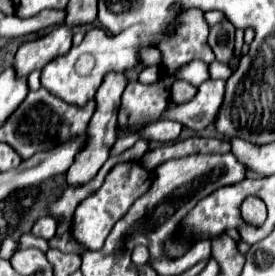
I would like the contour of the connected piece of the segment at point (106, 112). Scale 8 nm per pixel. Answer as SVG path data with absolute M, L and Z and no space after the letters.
M108 74L108 78L104 78L104 82L100 84L100 90L96 92L96 98L94 98L96 100L96 112L94 112L90 126L88 126L88 144L76 154L74 164L66 172L68 186L82 186L82 184L90 182L96 176L96 172L102 168L102 164L110 158L110 150L116 142L118 106L120 106L120 98L122 98L126 84L128 84L128 78L124 74Z

